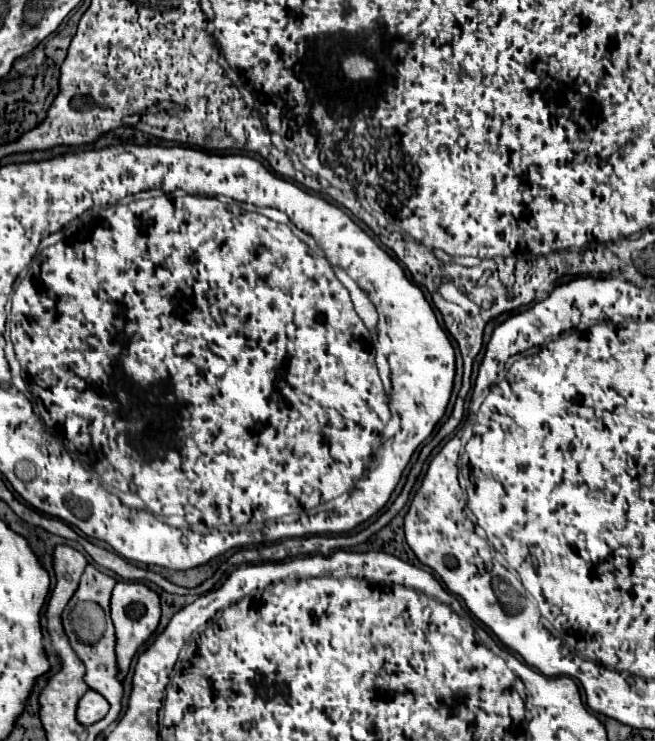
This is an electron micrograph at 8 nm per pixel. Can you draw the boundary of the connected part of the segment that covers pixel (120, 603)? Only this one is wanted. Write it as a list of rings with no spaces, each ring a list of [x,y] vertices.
[[[118,581],[112,591],[112,621],[116,623],[116,655],[120,659],[122,675],[126,675],[128,665],[138,651],[138,647],[148,641],[148,637],[156,631],[160,621],[160,597],[154,589],[136,581]]]

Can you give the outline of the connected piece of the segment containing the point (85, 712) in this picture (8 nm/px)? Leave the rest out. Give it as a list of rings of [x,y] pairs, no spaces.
[[[90,689],[78,703],[78,719],[84,725],[92,725],[100,721],[108,713],[108,709],[110,709],[110,703],[106,701],[106,697]]]

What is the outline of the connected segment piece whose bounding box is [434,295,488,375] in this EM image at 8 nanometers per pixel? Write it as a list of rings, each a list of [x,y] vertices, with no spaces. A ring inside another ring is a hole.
[[[440,295],[440,303],[434,303],[438,311],[442,313],[444,325],[450,331],[450,335],[456,339],[462,359],[464,359],[464,373],[472,373],[472,361],[482,349],[482,331],[488,323],[488,319],[472,319],[460,305],[448,303]]]

